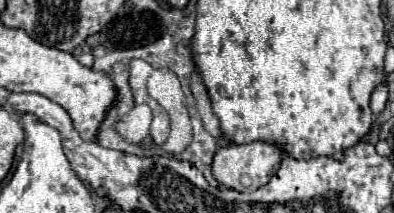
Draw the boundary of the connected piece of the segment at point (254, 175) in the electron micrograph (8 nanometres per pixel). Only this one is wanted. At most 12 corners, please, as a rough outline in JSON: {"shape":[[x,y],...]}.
{"shape":[[262,141],[214,155],[220,185],[252,193],[280,167],[282,151]]}

